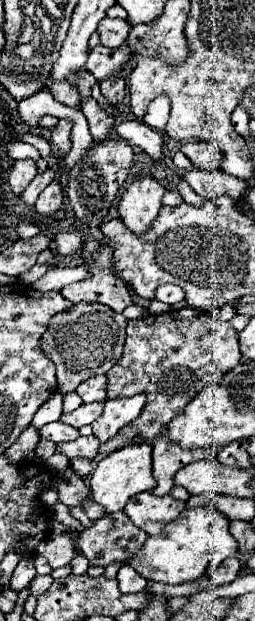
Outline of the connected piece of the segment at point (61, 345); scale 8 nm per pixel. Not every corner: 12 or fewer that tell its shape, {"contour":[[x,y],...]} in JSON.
{"contour":[[100,302],[52,316],[58,392],[118,362],[128,320]]}

